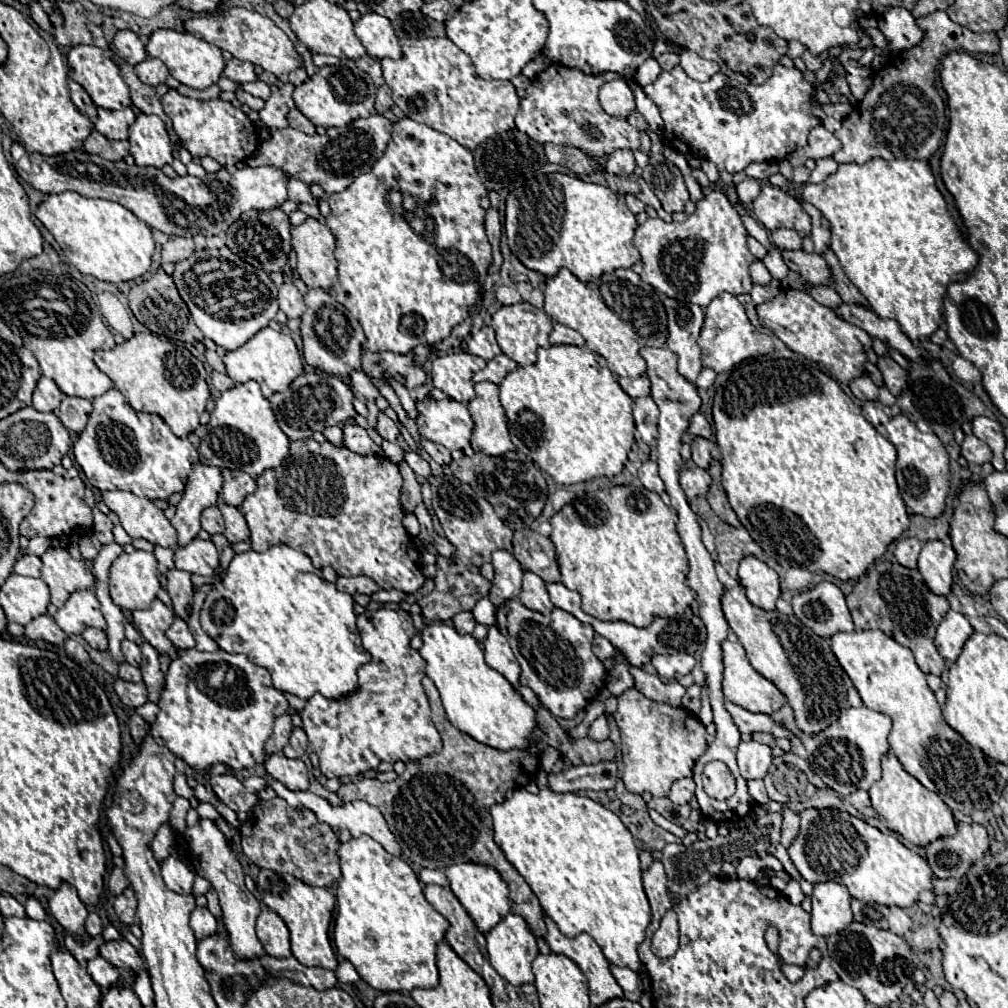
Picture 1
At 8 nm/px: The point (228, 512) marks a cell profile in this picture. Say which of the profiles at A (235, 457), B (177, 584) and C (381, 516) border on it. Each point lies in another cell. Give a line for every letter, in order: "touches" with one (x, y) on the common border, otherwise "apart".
A: apart
B: apart
C: touches (246, 522)

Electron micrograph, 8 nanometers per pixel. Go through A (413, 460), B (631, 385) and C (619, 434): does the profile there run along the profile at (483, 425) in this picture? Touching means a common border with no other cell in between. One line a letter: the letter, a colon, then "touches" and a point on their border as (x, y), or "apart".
A: apart
B: apart
C: touches (506, 419)

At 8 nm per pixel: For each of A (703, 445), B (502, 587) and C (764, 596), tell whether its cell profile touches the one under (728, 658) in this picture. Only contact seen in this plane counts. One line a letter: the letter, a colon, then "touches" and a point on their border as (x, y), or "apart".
A: apart
B: apart
C: apart

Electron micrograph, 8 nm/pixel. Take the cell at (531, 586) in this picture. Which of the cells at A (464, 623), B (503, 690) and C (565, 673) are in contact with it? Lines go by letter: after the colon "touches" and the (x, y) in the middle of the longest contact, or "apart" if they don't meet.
A: apart
B: apart
C: touches (535, 610)

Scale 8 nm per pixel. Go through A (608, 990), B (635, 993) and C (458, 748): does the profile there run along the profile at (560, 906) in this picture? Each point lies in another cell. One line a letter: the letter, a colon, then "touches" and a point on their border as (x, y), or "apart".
A: touches (578, 934)
B: touches (625, 966)
C: touches (508, 860)

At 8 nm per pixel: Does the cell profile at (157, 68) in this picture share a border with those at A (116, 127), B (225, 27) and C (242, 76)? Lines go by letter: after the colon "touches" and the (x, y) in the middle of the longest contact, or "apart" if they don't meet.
A: apart
B: apart
C: apart

